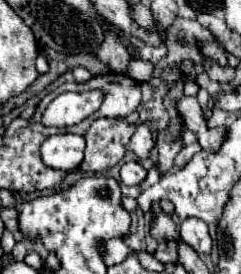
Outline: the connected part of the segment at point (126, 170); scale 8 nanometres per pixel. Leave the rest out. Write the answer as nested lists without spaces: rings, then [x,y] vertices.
[[[126,162],[120,168],[120,182],[126,186],[138,186],[146,178],[146,170],[140,162]]]

